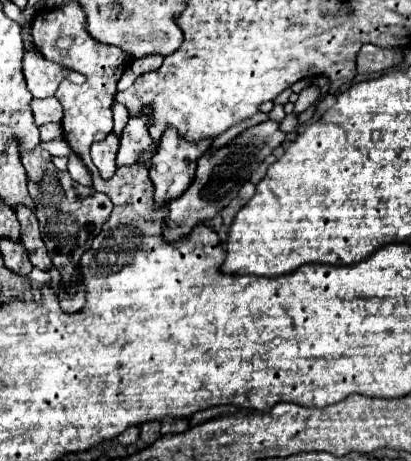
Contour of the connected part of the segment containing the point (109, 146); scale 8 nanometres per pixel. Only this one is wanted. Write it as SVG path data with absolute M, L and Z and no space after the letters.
M113 133L105 141L97 141L91 147L91 159L99 167L99 173L103 179L109 179L117 169L117 165L115 165L117 147L119 147L119 139Z

